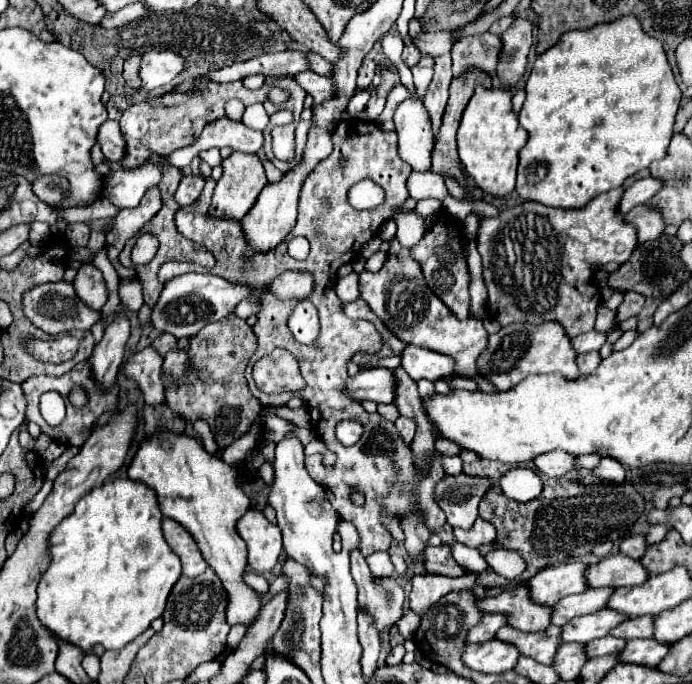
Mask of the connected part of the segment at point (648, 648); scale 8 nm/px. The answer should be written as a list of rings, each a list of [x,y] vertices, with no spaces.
[[[631,639],[627,647],[617,655],[619,663],[635,663],[643,667],[657,667],[657,663],[665,657],[669,645],[657,643],[655,639]]]

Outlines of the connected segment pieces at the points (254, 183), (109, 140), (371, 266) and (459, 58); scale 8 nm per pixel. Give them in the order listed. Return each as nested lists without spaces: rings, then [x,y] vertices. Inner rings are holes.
[[[231,153],[223,163],[223,175],[215,185],[213,193],[213,203],[209,207],[209,213],[213,217],[227,217],[227,219],[243,219],[245,213],[255,205],[261,189],[267,185],[267,177],[261,165],[261,159],[257,155],[247,155],[247,153]]]
[[[105,121],[103,127],[99,129],[99,135],[97,135],[97,141],[103,149],[103,155],[117,163],[119,159],[123,159],[123,151],[125,151],[125,139],[119,131],[119,123],[117,121]]]
[[[377,251],[377,253],[373,253],[373,255],[367,259],[367,263],[365,263],[365,271],[371,271],[371,273],[379,271],[379,269],[383,267],[383,263],[385,263],[385,257],[387,257],[385,251]]]
[[[483,33],[475,37],[461,37],[455,41],[453,53],[453,75],[459,77],[469,69],[479,69],[487,75],[495,73],[497,55],[501,51],[501,39],[493,33]]]

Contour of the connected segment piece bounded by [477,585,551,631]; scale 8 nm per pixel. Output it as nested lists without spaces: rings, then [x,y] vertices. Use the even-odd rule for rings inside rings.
[[[525,585],[503,591],[495,597],[485,597],[477,601],[477,607],[483,613],[507,615],[507,625],[521,631],[543,631],[551,623],[551,607],[533,603]]]

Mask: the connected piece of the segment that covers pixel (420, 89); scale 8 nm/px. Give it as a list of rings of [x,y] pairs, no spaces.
[[[429,55],[421,57],[421,61],[415,67],[411,67],[411,73],[413,73],[415,93],[417,93],[417,97],[423,97],[431,83],[431,77],[433,77],[433,57],[429,57]]]

